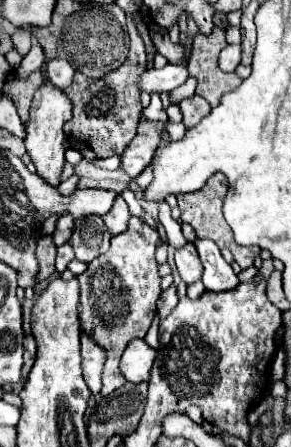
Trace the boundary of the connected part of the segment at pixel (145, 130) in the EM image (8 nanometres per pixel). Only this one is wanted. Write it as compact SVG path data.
M147 119L139 121L137 135L133 137L133 141L127 145L127 149L121 155L121 169L131 179L135 179L151 163L151 155L157 149L163 129L165 129L165 123L147 121Z

